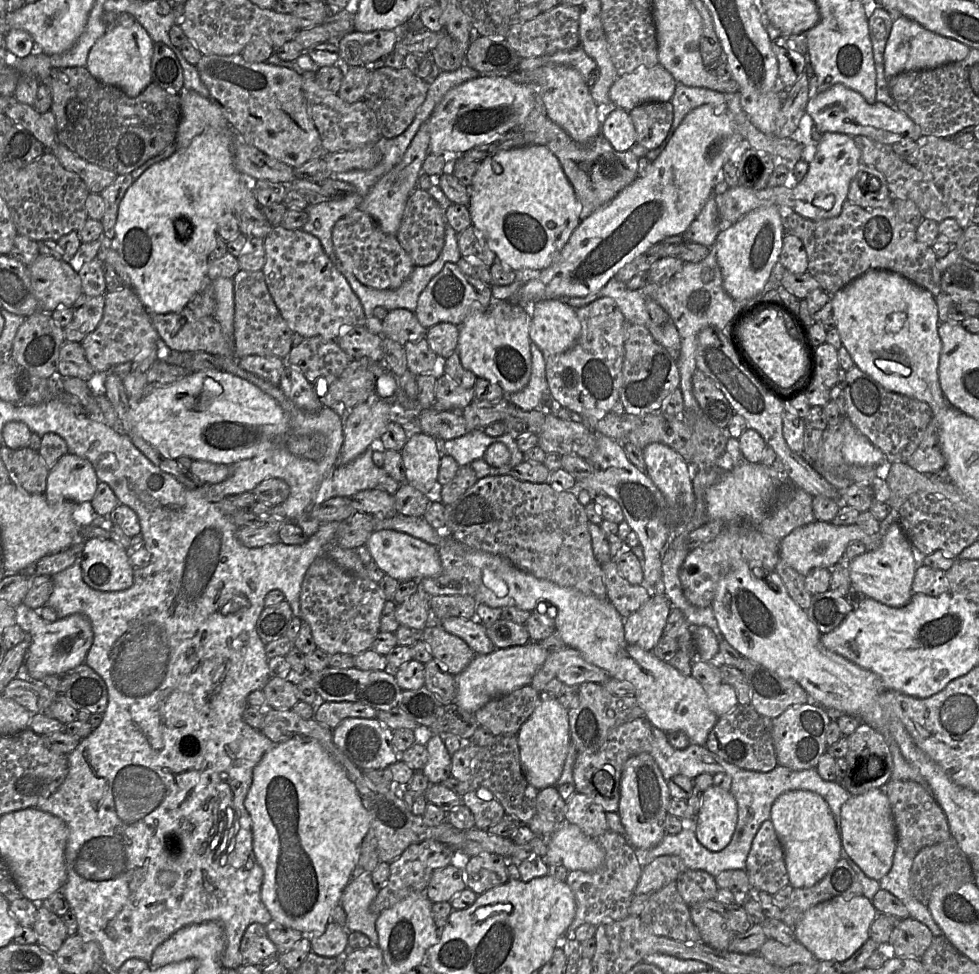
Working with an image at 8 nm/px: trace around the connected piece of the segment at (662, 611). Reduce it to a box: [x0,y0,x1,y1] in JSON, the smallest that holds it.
[623,579,672,651]

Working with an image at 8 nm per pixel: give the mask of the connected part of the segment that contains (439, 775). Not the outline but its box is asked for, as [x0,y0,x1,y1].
[421,735,451,784]

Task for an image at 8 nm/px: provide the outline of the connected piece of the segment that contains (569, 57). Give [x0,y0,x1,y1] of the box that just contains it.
[516,47,598,83]

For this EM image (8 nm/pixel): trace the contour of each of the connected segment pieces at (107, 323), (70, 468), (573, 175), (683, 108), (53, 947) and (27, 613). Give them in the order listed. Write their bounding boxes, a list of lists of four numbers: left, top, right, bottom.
[[80,287,160,372],[44,456,99,504],[459,115,638,220],[646,83,727,161],[32,906,68,953],[15,603,94,681]]

